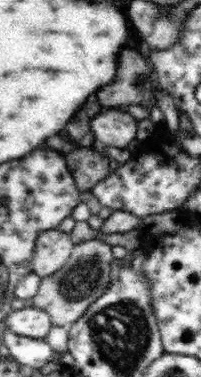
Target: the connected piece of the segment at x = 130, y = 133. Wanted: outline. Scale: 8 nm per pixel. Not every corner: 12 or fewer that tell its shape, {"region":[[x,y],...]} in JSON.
{"region":[[109,108],[90,120],[99,145],[127,149],[137,136],[128,111]]}

